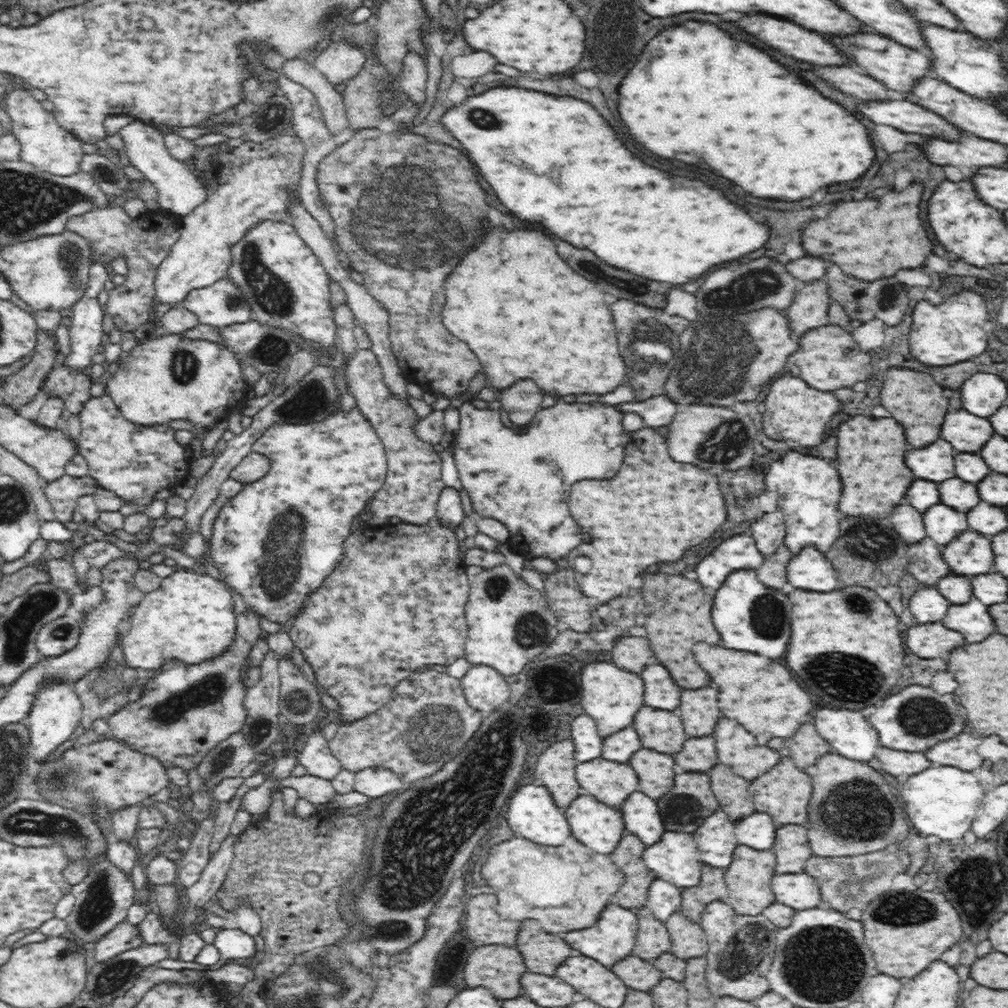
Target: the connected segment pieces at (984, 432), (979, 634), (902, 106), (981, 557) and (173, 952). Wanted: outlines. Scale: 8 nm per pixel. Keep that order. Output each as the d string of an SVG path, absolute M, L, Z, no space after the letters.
M964 410L950 412L942 428L942 438L946 438L958 452L978 452L992 438L992 434L994 430L988 420L972 416Z
M972 598L968 604L951 604L948 614L940 622L946 628L962 632L970 644L988 638L996 630L988 608L976 598Z
M894 100L892 102L868 102L866 106L858 106L858 110L870 118L874 124L888 124L900 128L902 132L916 132L926 136L956 136L958 128L948 128L948 124L940 124L944 120L936 120L936 116L924 112L924 108L916 108L913 102Z
M962 532L941 551L954 575L976 576L994 568L992 542L978 532Z
M154 911L146 914L146 918L138 924L137 929L145 944L164 944L168 948L169 958L179 959L180 937L168 932L159 919L159 915Z

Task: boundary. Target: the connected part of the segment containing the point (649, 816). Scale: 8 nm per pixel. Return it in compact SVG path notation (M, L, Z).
M632 792L620 808L626 832L638 836L647 845L654 845L662 839L665 826L657 802L643 792Z

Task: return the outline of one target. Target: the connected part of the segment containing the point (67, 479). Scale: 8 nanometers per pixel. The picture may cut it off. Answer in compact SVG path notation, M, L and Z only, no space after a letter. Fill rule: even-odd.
M65 475L54 483L48 483L44 490L45 497L57 516L56 521L64 525L73 520L79 499L85 495L94 495L98 484L90 476L75 478Z

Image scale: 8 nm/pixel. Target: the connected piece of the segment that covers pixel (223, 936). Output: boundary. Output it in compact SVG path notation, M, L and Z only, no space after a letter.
M214 929L216 939L215 948L220 952L223 960L249 959L257 956L256 942L253 936L240 929Z

